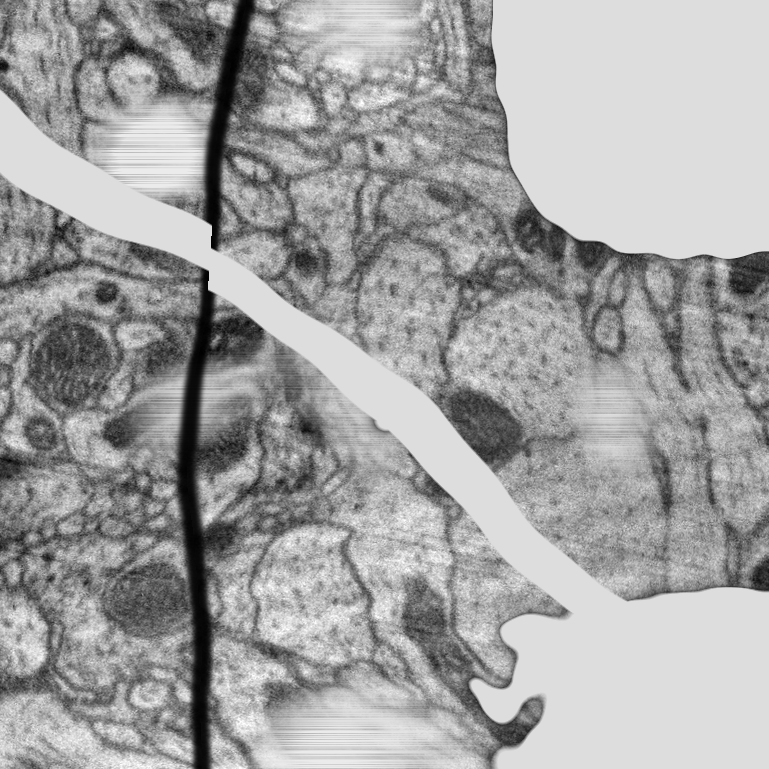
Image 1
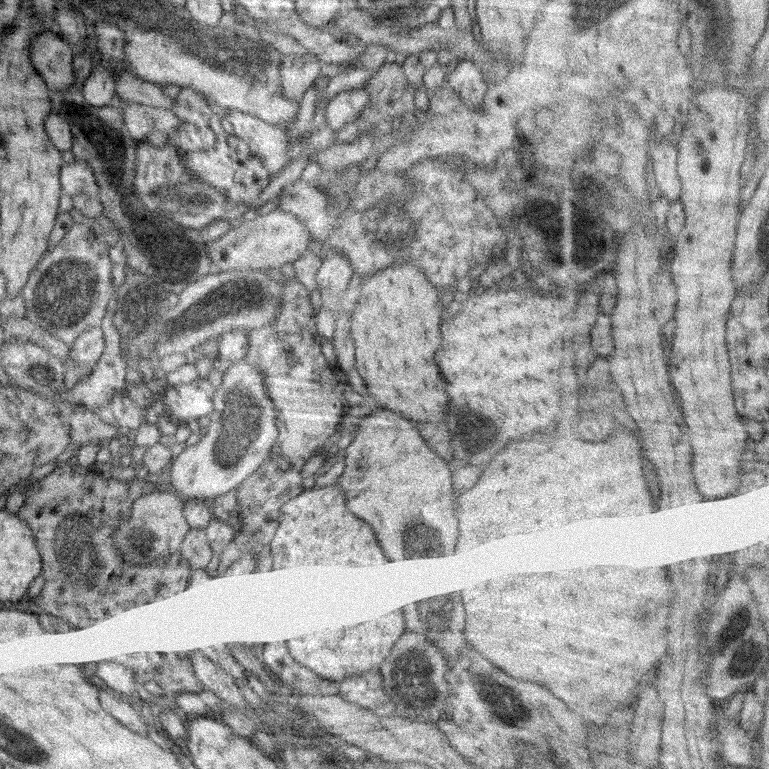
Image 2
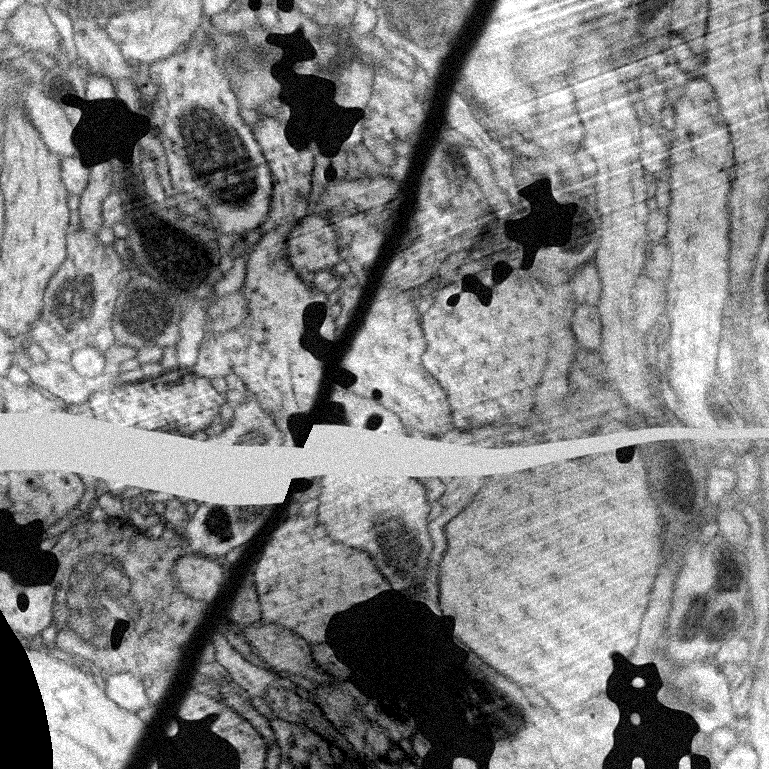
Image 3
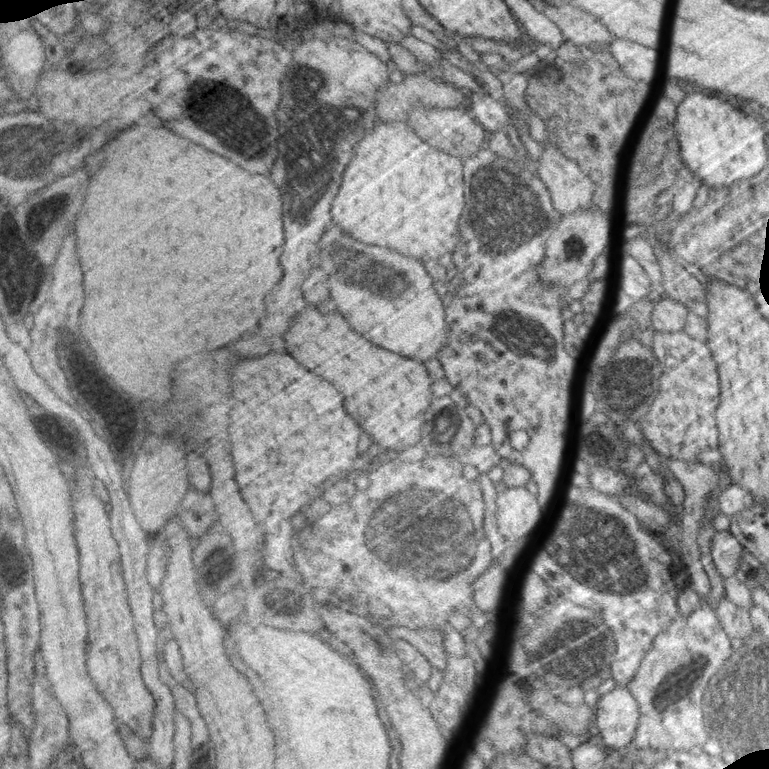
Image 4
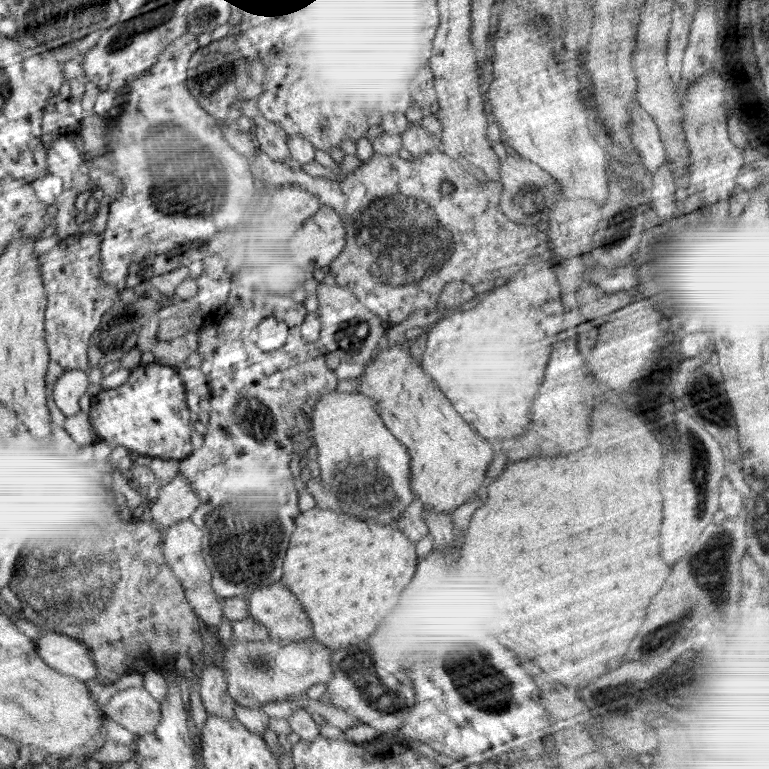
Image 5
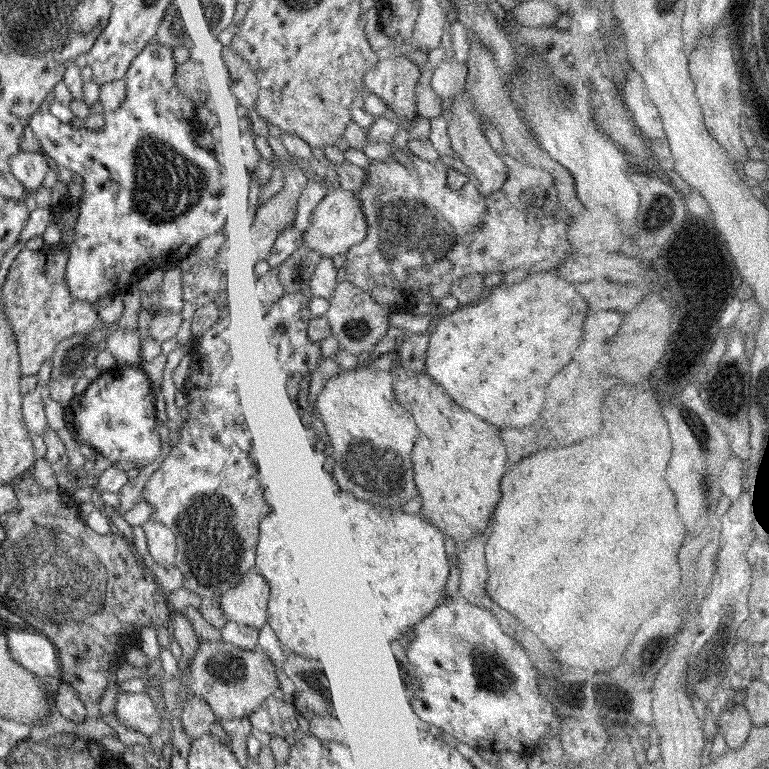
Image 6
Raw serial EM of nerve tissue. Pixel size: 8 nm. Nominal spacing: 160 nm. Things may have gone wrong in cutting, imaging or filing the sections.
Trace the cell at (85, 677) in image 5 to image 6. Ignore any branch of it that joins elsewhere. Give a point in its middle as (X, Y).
(34, 651)

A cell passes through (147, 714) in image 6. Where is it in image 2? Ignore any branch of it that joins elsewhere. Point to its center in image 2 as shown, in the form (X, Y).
(123, 710)

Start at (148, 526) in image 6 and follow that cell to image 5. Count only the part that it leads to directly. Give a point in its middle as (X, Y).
(183, 547)

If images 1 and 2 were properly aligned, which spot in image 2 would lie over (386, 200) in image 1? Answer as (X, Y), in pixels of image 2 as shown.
(388, 195)

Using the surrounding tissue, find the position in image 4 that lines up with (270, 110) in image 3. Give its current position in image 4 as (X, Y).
(531, 602)

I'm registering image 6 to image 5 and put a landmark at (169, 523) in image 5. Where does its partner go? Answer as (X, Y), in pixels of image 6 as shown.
(147, 529)

